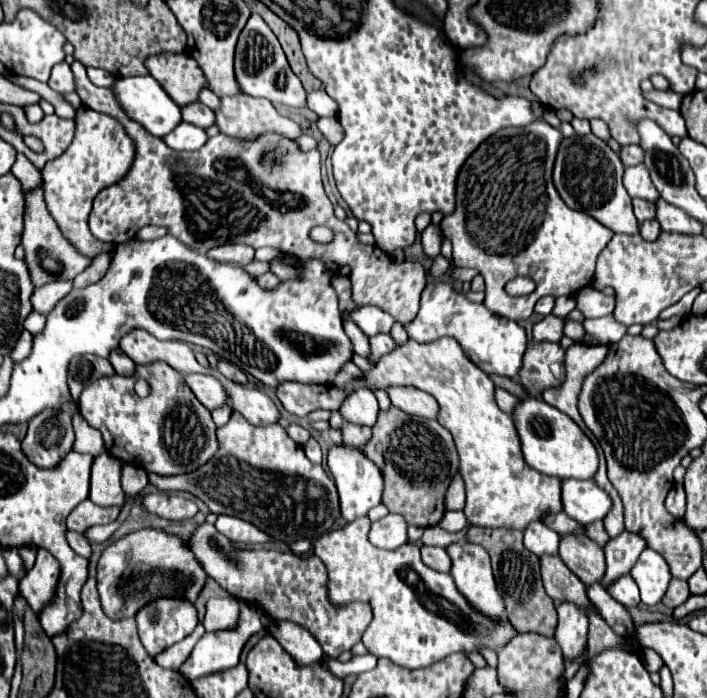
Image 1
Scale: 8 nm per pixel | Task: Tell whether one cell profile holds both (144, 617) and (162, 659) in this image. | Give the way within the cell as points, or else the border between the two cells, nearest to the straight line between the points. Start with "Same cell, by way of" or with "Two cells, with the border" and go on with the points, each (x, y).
Two cells, with the border (154, 657), (176, 644), (176, 642), (187, 638), (199, 623)

